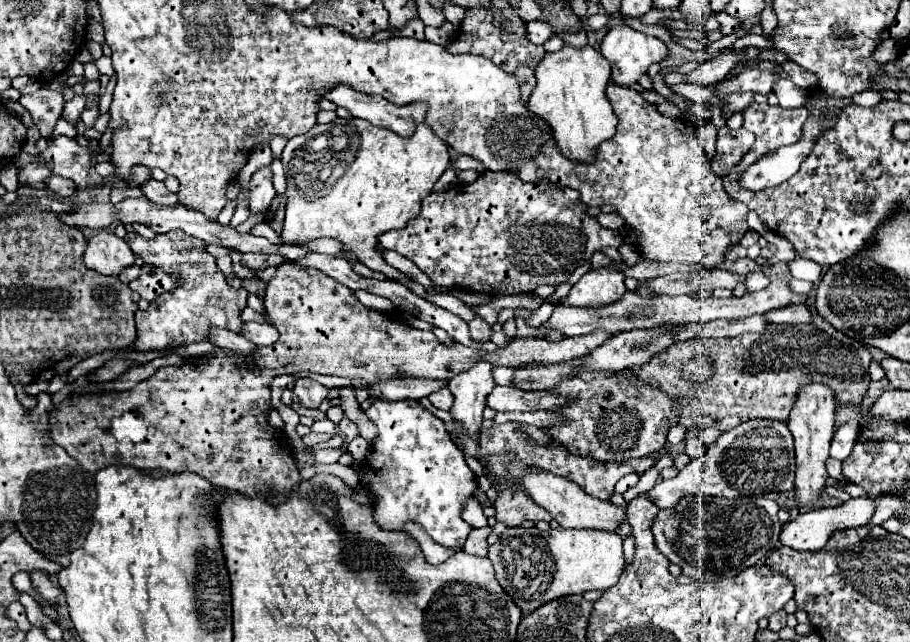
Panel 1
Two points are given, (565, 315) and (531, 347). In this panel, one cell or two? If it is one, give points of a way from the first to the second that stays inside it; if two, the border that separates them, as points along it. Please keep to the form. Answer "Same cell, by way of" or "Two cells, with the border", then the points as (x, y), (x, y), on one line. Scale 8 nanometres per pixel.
Two cells, with the border (516, 337), (532, 337), (544, 339)

